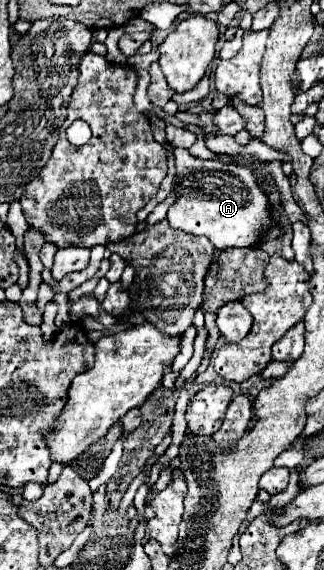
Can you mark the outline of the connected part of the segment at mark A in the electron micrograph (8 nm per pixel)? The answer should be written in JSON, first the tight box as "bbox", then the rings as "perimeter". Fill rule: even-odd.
{"bbox":[168,148,276,250],"perimeter":[[[174,148],[174,158],[178,170],[174,180],[178,200],[168,210],[168,222],[172,228],[206,236],[218,250],[230,246],[256,246],[260,232],[264,232],[264,236],[276,236],[276,224],[272,224],[272,212],[268,212],[268,196],[264,196],[264,190],[248,168],[240,164],[222,164],[218,160],[200,160],[190,156],[186,148]]]}

